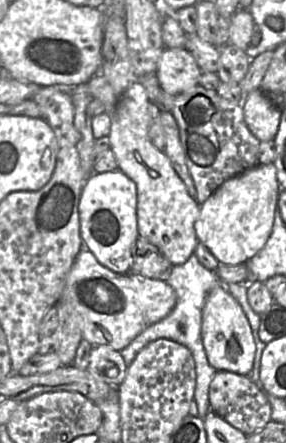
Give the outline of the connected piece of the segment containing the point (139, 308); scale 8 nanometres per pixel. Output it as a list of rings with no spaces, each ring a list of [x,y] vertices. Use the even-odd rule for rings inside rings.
[[[82,248],[67,277],[59,301],[69,303],[81,319],[82,338],[93,346],[108,346],[121,351],[150,325],[165,318],[175,307],[175,290],[166,282],[140,277],[131,273],[119,274],[101,265],[93,253]]]

